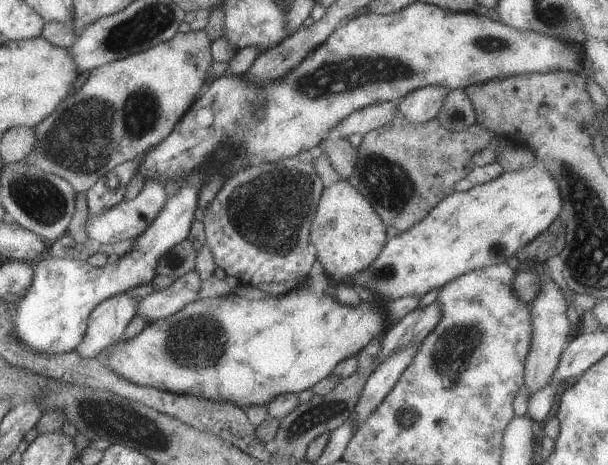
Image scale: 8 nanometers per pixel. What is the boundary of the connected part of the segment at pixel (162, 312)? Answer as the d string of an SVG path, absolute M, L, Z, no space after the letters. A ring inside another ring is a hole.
M194 269L176 278L172 285L139 299L138 315L153 322L179 312L185 305L198 300L203 280Z

